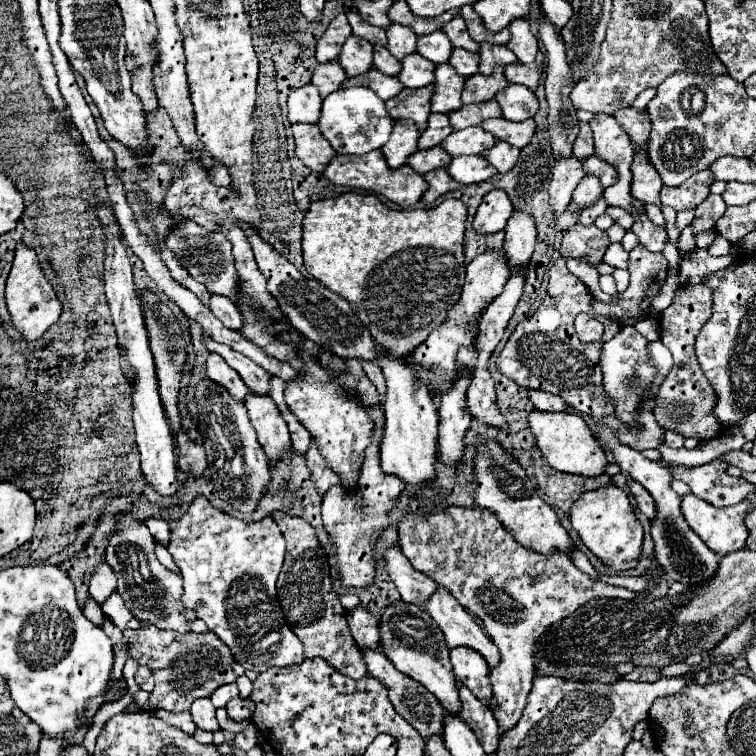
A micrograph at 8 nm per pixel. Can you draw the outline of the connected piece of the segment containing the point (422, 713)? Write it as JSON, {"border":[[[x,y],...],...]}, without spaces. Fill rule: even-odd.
{"border":[[[364,648],[362,650],[362,658],[366,662],[366,668],[368,668],[368,674],[374,676],[376,680],[380,680],[386,690],[390,692],[390,702],[394,704],[396,712],[406,718],[418,732],[420,736],[428,736],[428,732],[436,732],[440,734],[440,720],[444,718],[444,708],[442,704],[436,700],[436,696],[432,696],[432,692],[428,692],[420,682],[412,680],[410,676],[402,674],[400,670],[394,668],[394,664],[380,652],[380,650],[374,650],[374,648]]]}

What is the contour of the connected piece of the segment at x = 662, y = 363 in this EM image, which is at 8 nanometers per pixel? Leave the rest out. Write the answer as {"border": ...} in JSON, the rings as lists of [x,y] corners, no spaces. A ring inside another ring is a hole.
{"border":[[[660,340],[658,342],[650,342],[650,352],[652,352],[656,368],[660,368],[660,376],[656,376],[656,384],[662,384],[662,378],[672,368],[672,356],[670,356],[668,348],[664,348],[664,344]]]}

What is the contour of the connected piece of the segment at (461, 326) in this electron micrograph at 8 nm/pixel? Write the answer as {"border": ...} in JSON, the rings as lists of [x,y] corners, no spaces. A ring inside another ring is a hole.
{"border":[[[486,250],[484,254],[476,256],[466,266],[466,282],[462,288],[462,296],[456,302],[456,306],[452,308],[452,312],[448,312],[448,320],[444,320],[444,324],[440,324],[440,328],[436,328],[428,336],[428,340],[424,344],[420,344],[420,348],[414,350],[414,354],[410,358],[412,362],[422,364],[422,372],[418,376],[424,382],[428,382],[430,388],[434,388],[434,396],[440,396],[440,392],[444,392],[444,388],[448,388],[448,380],[452,380],[452,372],[456,370],[456,362],[454,362],[456,348],[468,346],[472,342],[480,314],[484,312],[486,304],[490,304],[490,300],[494,300],[496,294],[500,294],[504,290],[504,284],[510,274],[512,272],[508,266],[508,258],[504,258],[502,250]],[[468,324],[474,324],[474,328],[468,330]]]}

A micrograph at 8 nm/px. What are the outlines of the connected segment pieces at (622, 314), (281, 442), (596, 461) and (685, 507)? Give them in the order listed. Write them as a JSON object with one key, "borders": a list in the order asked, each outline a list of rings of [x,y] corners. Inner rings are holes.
{"borders":[[[[638,244],[630,252],[630,262],[628,262],[630,286],[628,286],[628,290],[624,294],[614,294],[610,304],[606,304],[602,300],[592,300],[594,312],[604,316],[606,320],[612,320],[612,322],[618,322],[618,324],[630,324],[632,320],[644,320],[650,312],[652,300],[656,298],[656,294],[660,292],[660,288],[666,280],[666,270],[668,270],[668,262],[660,252],[650,252],[642,244]]],[[[250,390],[244,404],[268,460],[272,460],[272,464],[280,462],[280,454],[290,448],[290,432],[276,402],[270,396],[260,396]]],[[[534,410],[528,414],[530,430],[536,438],[536,446],[542,452],[544,460],[560,472],[570,474],[582,474],[582,476],[598,476],[604,472],[606,466],[606,454],[602,446],[592,436],[588,424],[582,416],[570,414],[570,412],[540,412]]],[[[686,494],[682,496],[682,514],[684,514],[684,520],[688,522],[688,526],[702,538],[702,542],[714,550],[716,554],[730,554],[730,552],[736,552],[744,546],[744,540],[748,538],[746,534],[746,526],[744,526],[744,516],[750,508],[750,502],[748,500],[742,500],[734,506],[726,506],[726,508],[716,508],[704,500],[700,500],[696,494]]]]}

